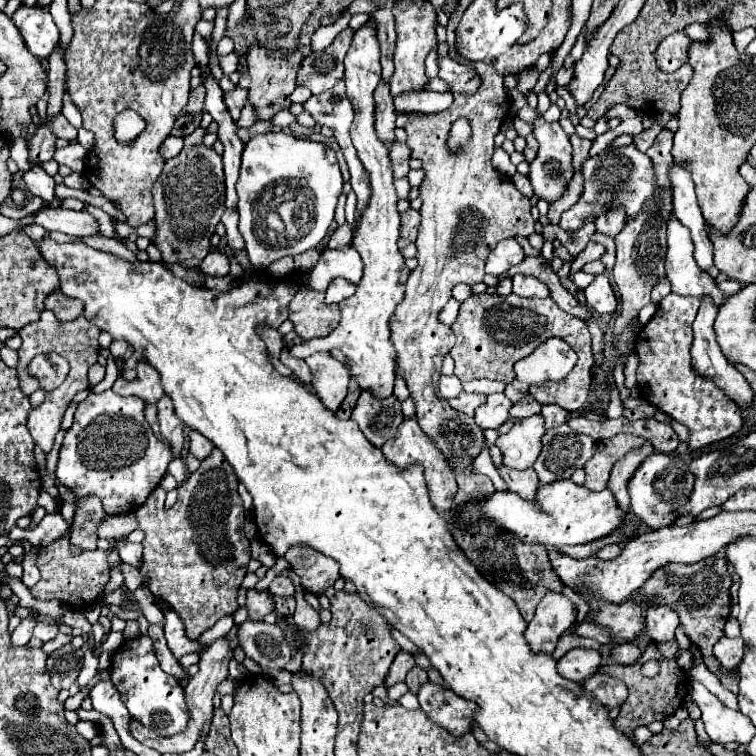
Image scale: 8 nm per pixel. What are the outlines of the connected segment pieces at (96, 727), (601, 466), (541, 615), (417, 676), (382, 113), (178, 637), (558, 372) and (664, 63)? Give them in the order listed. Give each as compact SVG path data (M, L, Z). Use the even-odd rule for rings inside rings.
M79 721L75 727L77 727L79 735L83 735L87 741L97 737L97 733L101 731L101 725L99 723L91 723L91 721Z
M619 433L615 437L599 441L597 451L583 465L583 469L587 473L585 487L589 491L603 491L607 487L609 473L611 473L613 465L623 455L627 455L627 451L633 451L635 447L641 447L643 443L645 443L645 439L639 437L639 435L633 435L633 433Z
M547 593L539 603L533 621L525 629L525 639L531 651L551 655L559 635L567 631L573 621L573 603L561 593Z
M415 665L415 667L413 667L413 671L407 675L405 683L407 683L407 687L409 687L409 691L411 691L411 693L417 693L417 691L419 691L419 687L421 687L423 683L427 683L427 671Z
M381 81L379 87L375 89L375 131L377 137L383 143L389 143L395 139L395 107L393 107L393 97L389 93L389 83Z
M161 605L161 611L163 611L163 615L165 615L165 639L167 639L169 649L171 649L173 655L175 655L175 659L181 659L181 657L187 655L187 653L197 653L197 651L201 651L201 645L199 645L199 643L187 639L185 627L183 627L181 619L177 617L177 613L171 611L169 607L163 607L163 605Z
M551 337L543 341L533 355L527 355L515 363L515 379L505 387L505 397L517 405L529 395L531 385L543 385L547 381L563 381L575 367L577 355L571 347L559 339Z
M677 31L669 37L665 37L661 41L661 45L657 47L657 65L665 71L665 73L671 73L671 71L677 71L683 63L687 63L687 49L691 45L691 39L683 33L683 31Z

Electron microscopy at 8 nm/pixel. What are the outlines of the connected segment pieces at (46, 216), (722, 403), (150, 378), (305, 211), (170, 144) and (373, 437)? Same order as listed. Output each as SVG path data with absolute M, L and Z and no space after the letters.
M41 207L33 213L33 219L39 219L37 225L45 227L47 231L61 231L67 235L95 235L99 233L97 219L91 217L87 211L69 211L61 207Z
M669 293L659 303L655 317L647 325L643 325L643 331L639 331L635 341L635 353L639 355L637 381L641 397L671 415L675 421L689 427L689 445L693 445L689 449L701 449L705 445L731 437L743 425L737 403L727 399L723 389L719 389L715 383L697 379L691 371L691 323L695 321L697 311L699 299Z
M137 363L137 381L127 381L120 376L112 390L121 396L137 395L145 399L145 403L157 403L163 395L163 387L159 387L159 371L149 363Z
M287 133L257 135L245 143L237 181L237 211L251 265L257 269L267 267L281 257L317 247L333 223L341 189L343 177L335 151L325 143Z
M169 135L169 137L163 141L163 147L159 149L159 153L163 155L163 159L171 159L171 157L179 155L181 149L183 149L183 139Z
M361 391L351 419L375 447L381 447L395 435L403 421L401 401L395 395L389 395L387 399L375 399L371 391Z

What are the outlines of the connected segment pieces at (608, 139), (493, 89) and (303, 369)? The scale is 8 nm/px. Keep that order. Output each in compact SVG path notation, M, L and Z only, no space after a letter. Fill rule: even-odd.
M617 128L609 129L602 135L598 135L592 142L589 155L591 157L595 157L595 155L598 155L603 149L607 148L617 137L622 134L631 135L631 133L617 133Z
M475 63L475 71L483 81L477 93L455 93L455 101L449 109L435 115L425 115L421 119L411 119L405 125L411 157L421 159L425 171L423 183L419 185L419 197L423 199L423 205L419 209L419 237L415 241L419 265L411 271L405 287L405 299L391 317L391 339L397 351L397 373L405 377L407 387L411 389L411 397L415 399L417 407L415 415L421 429L445 453L453 469L463 467L465 461L473 461L481 453L485 437L473 417L455 411L439 395L441 363L455 345L455 335L451 327L441 323L437 317L443 305L451 299L451 289L457 283L475 285L483 281L487 255L501 239L515 235L527 237L535 231L529 199L505 179L507 175L499 173L491 165L493 137L499 133L511 107L503 89L503 77L487 63ZM459 117L469 119L471 125L481 125L481 129L473 129L473 137L463 153L451 155L445 141L451 123Z
M283 349L283 353L281 353L279 359L293 371L293 377L297 377L303 385L311 385L311 369L307 367L307 363L303 359L293 357L287 349Z

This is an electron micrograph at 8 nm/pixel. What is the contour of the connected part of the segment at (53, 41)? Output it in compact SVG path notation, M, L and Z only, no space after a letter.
M21 5L13 15L13 23L23 35L29 51L41 59L47 59L59 43L59 27L55 25L49 11L39 7Z

